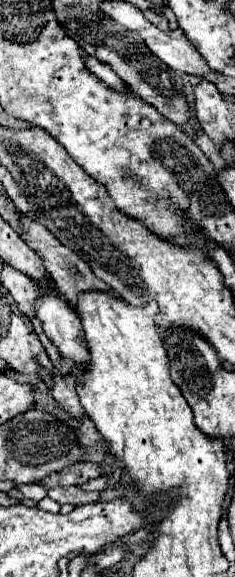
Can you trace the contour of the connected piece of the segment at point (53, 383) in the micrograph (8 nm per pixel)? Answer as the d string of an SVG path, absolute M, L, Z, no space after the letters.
M51 377L51 381L47 383L53 397L57 399L57 403L71 415L71 417L81 417L85 411L79 403L79 397L75 393L75 377Z

